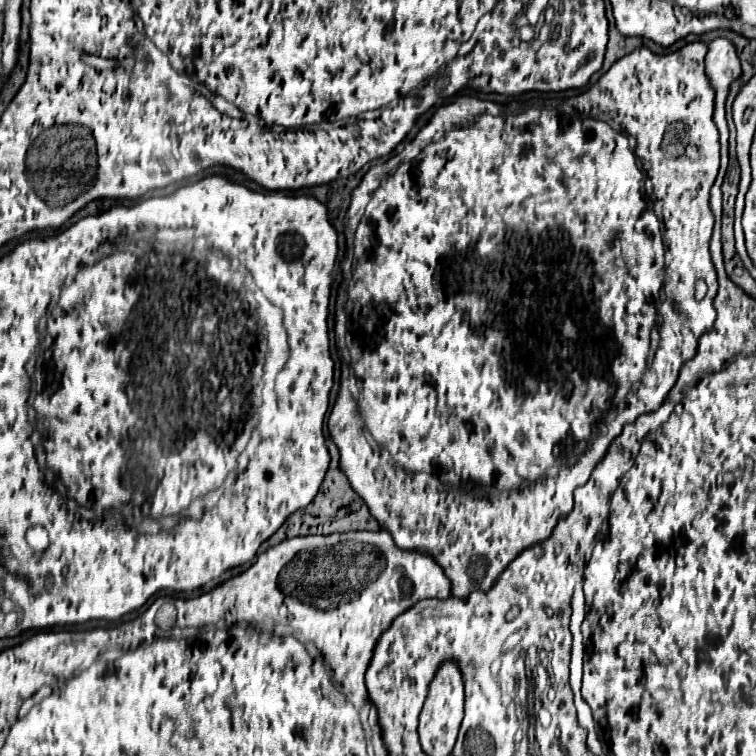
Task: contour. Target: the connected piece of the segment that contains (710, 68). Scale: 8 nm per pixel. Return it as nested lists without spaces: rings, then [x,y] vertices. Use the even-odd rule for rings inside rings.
[[[716,38],[710,42],[710,50],[706,54],[706,74],[716,88],[716,110],[714,110],[714,122],[720,132],[720,144],[722,144],[722,158],[728,158],[728,126],[724,116],[724,106],[728,98],[730,84],[740,78],[742,68],[740,60],[736,56],[736,48],[726,38]]]

